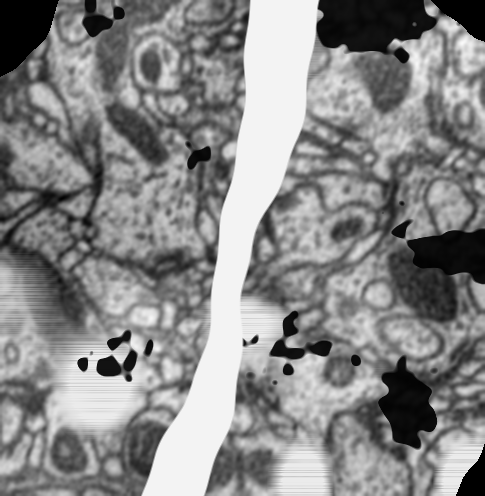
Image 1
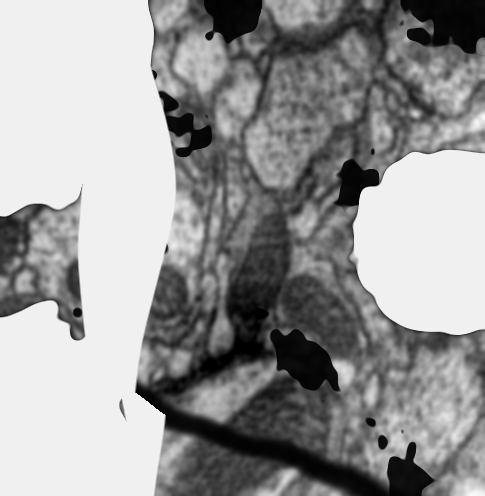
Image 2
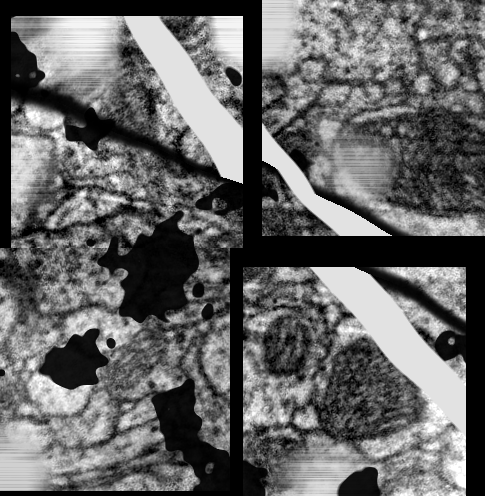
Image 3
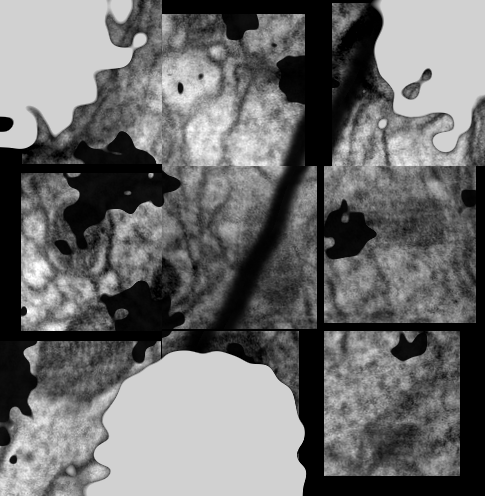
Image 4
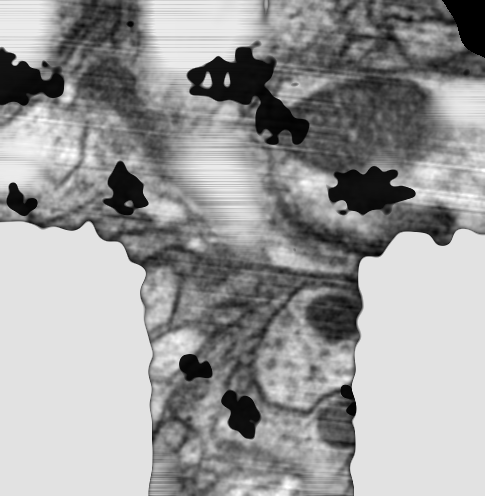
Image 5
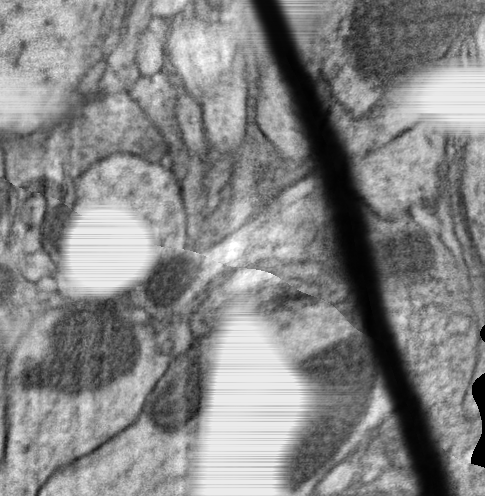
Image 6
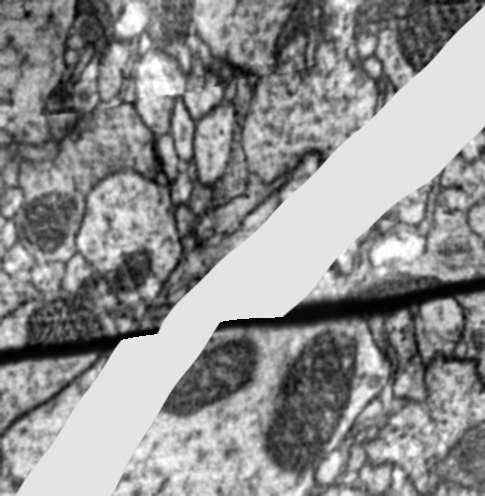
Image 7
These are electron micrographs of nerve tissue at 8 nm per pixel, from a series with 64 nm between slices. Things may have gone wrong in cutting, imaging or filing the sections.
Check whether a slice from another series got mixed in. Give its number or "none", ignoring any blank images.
1

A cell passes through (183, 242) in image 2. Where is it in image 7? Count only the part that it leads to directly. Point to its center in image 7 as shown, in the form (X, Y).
(128, 228)

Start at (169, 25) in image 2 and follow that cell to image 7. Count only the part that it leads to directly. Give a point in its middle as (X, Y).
(133, 24)

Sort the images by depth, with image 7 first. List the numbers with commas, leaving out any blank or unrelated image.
7, 6, 5, 4, 3, 2

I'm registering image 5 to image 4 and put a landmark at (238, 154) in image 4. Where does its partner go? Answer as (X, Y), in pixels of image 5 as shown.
(156, 323)

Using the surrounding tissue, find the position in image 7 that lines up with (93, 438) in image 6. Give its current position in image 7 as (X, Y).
(55, 383)

